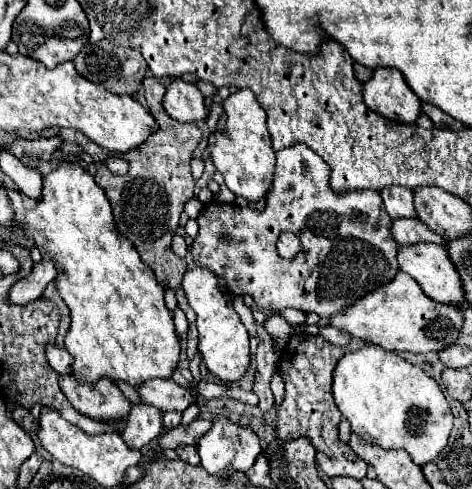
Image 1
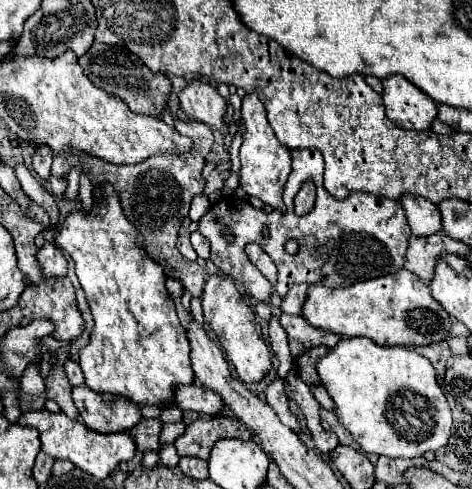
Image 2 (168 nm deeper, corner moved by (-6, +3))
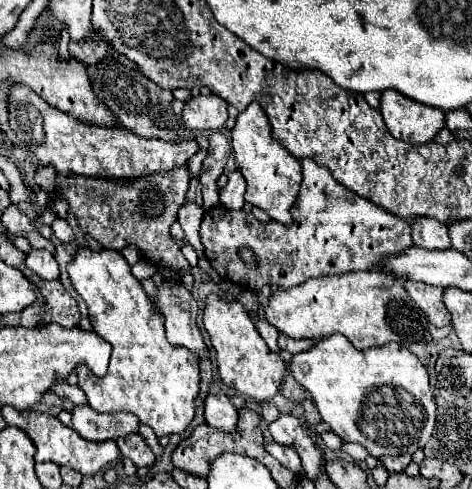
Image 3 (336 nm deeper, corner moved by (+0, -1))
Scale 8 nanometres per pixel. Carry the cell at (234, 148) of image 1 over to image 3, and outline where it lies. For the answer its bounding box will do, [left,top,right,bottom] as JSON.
[231,103,301,227]

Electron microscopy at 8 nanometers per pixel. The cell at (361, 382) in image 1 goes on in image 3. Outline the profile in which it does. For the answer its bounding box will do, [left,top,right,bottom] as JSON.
[291,333,437,459]

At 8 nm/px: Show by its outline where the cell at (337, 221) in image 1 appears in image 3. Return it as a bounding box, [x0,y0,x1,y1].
[201,159,413,289]

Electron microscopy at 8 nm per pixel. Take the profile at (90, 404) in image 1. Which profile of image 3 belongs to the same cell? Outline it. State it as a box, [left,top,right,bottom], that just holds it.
[73,409,139,441]

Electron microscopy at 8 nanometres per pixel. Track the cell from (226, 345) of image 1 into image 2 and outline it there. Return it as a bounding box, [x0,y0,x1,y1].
[201,275,271,383]

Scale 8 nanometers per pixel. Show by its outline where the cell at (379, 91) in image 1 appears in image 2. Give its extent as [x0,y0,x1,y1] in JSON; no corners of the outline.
[381,75,437,131]

